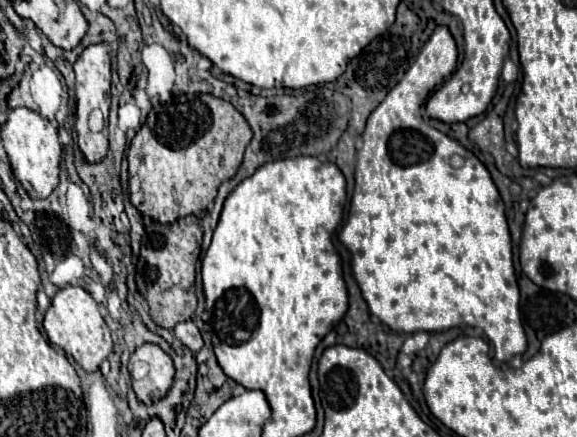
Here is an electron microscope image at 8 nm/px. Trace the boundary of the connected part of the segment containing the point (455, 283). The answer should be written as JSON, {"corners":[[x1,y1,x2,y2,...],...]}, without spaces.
{"corners":[[437,27,433,31,433,35,429,37,429,41,419,51,415,63,403,75,403,79,387,93,387,97,369,115,367,127,363,131,363,147,357,151,355,193,353,193,353,199,351,199,349,219,347,219,345,227,339,233,339,241,351,255,351,273,353,273,353,277,355,277,355,281,357,281,357,285,361,289,363,299,367,301,369,311,373,315,377,315,393,331,415,333,415,331,445,331,445,329,461,327,461,325,479,327,489,337,489,341,495,345,495,359,499,363,503,363,503,361,509,361,515,355,521,355,527,349,527,337,525,337,525,331,521,327,521,317,519,317,519,287,517,287,517,281,515,281,515,273,511,269,513,267,513,261,511,261,511,237,509,237,509,227,507,227,507,219,505,219,505,213,503,213,503,203,499,205,499,191,497,191,495,183,491,181,491,175,485,169,485,165,473,153,465,151,455,139,439,133,437,129,429,129,427,121,423,119,423,105,425,105,427,97,431,95,431,91,439,83,443,83,453,73,455,65,457,65,455,41,453,41,447,27]]}

